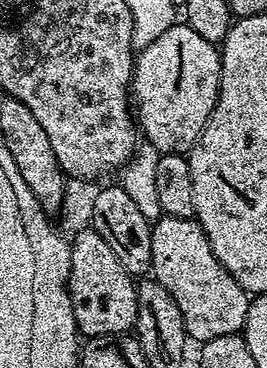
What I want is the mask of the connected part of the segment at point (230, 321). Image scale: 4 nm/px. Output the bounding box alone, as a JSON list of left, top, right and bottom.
[150,215,250,343]

